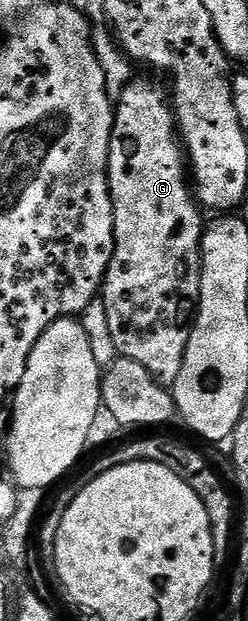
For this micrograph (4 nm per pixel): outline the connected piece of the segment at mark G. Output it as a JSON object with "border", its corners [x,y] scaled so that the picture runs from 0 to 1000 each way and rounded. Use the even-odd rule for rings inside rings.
{"border":[[[548,124],[460,166],[468,193],[435,254],[435,296],[460,337],[460,407],[419,448],[411,480],[472,573],[556,581],[556,588],[641,617],[706,620],[718,601],[734,601],[734,581],[766,549],[774,528],[762,520],[806,493],[806,386],[823,382],[831,353],[806,348],[815,340],[766,300],[750,245],[685,171],[681,148],[665,142],[661,147]]]}

